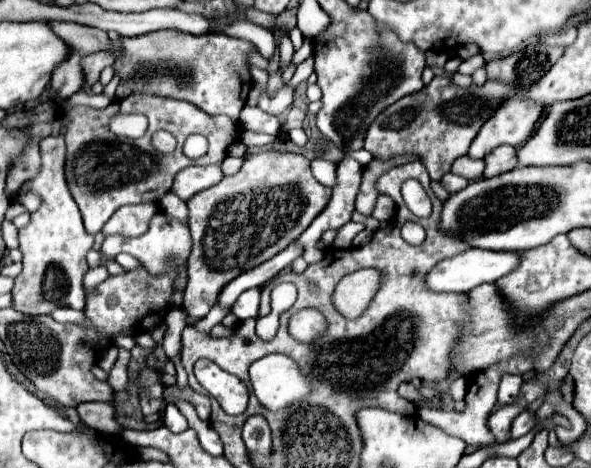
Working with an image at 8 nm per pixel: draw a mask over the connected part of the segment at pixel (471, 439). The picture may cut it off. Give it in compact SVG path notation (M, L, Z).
M531 352L527 356L517 356L517 358L511 358L507 362L499 362L495 366L489 366L487 370L479 370L471 376L471 382L469 382L469 390L467 390L467 396L465 396L465 410L462 412L446 411L443 409L436 409L430 407L419 408L419 416L429 422L429 424L435 424L439 426L441 430L445 430L447 434L453 434L461 440L465 440L467 444L475 446L475 448L487 448L487 446L493 446L497 444L490 429L487 428L487 418L491 414L491 410L495 408L497 404L497 388L499 388L499 380L503 374L525 374L529 370L533 370L533 360L531 356L535 356L537 352Z

